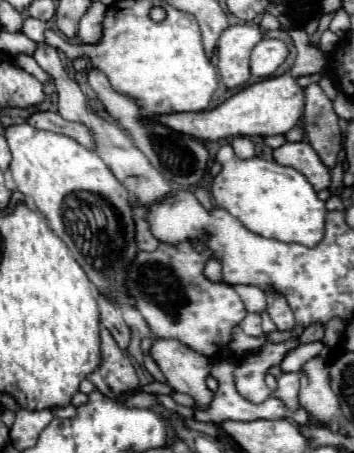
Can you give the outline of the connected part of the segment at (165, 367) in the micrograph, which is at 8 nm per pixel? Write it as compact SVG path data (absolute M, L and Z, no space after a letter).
M157 340L151 348L151 356L173 390L189 394L197 410L209 408L215 392L205 384L205 378L211 374L211 360L207 356L193 352L179 340Z

